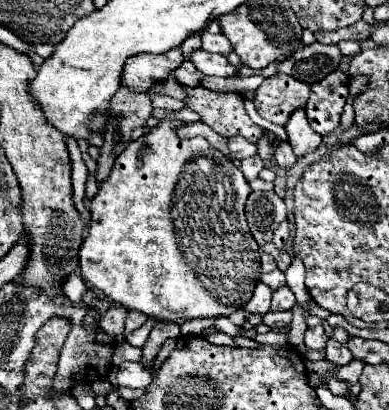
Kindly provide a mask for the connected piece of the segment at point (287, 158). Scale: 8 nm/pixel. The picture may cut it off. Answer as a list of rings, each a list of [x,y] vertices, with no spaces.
[[[280,143],[280,145],[278,145],[278,149],[274,151],[274,159],[276,159],[278,165],[284,167],[284,169],[290,169],[290,167],[298,161],[296,155],[292,153],[292,147],[290,147],[288,143]]]

